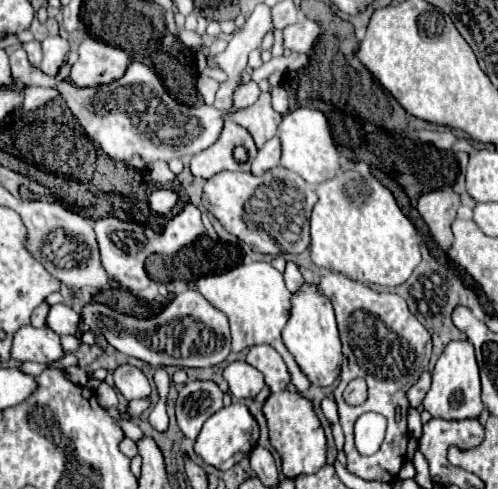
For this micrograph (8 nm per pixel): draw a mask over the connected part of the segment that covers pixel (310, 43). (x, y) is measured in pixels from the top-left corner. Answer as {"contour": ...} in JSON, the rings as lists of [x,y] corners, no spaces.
{"contour":[[[306,18],[302,22],[296,22],[292,26],[286,26],[282,30],[284,48],[288,48],[292,52],[304,52],[304,54],[308,54],[313,49],[318,34],[320,34],[320,28],[310,18]]]}

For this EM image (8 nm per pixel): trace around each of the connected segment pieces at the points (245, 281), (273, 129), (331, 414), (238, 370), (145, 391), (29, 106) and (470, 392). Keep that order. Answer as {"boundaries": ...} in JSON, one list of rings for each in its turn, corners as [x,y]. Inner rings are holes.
{"boundaries":[[[[268,262],[242,264],[224,274],[204,276],[192,288],[198,290],[212,306],[216,306],[218,310],[222,310],[228,316],[230,328],[232,328],[232,350],[234,352],[240,352],[244,348],[252,348],[258,344],[268,344],[284,358],[288,372],[290,372],[290,382],[294,384],[294,388],[300,394],[304,394],[310,388],[308,378],[296,366],[292,354],[286,350],[286,346],[280,338],[280,332],[286,326],[288,314],[292,308],[292,302],[290,302],[292,294],[288,292],[282,274],[272,264],[268,264]]],[[[262,92],[258,102],[238,114],[232,116],[232,120],[240,126],[244,126],[254,142],[256,142],[256,148],[262,148],[270,138],[276,136],[278,132],[278,124],[282,120],[282,116],[272,108],[272,102],[270,102],[270,94],[268,92]]],[[[324,398],[320,402],[320,408],[322,408],[322,414],[330,420],[330,422],[338,422],[338,412],[336,412],[336,402],[332,398]]],[[[232,362],[224,368],[224,380],[230,384],[230,392],[234,398],[256,398],[256,394],[264,388],[262,374],[252,368],[248,362]]],[[[120,366],[114,370],[114,382],[116,388],[120,390],[120,394],[126,400],[134,400],[134,398],[148,398],[150,396],[150,384],[148,378],[142,374],[142,370],[138,370],[136,366]]],[[[28,88],[26,90],[26,98],[22,102],[22,108],[20,112],[30,112],[30,110],[36,110],[40,106],[44,106],[48,100],[56,98],[58,92],[54,88]]],[[[468,340],[450,342],[442,356],[438,358],[434,372],[432,372],[432,386],[422,402],[424,410],[428,410],[434,418],[442,420],[464,420],[464,418],[478,418],[482,412],[482,400],[480,400],[480,376],[478,376],[478,364],[472,350],[472,344]]]]}

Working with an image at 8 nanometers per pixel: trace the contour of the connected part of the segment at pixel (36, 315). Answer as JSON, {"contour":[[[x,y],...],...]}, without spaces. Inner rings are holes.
{"contour":[[[44,302],[44,304],[40,304],[34,312],[32,312],[32,326],[36,326],[36,328],[42,328],[42,326],[46,326],[46,316],[48,316],[48,310],[50,310],[50,306]]]}

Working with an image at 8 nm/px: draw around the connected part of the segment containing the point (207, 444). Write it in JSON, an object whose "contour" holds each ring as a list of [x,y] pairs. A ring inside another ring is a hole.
{"contour":[[[232,402],[230,406],[218,410],[216,414],[212,414],[204,426],[200,436],[196,438],[194,450],[198,456],[202,456],[202,460],[218,470],[228,470],[234,464],[238,464],[242,458],[246,458],[250,454],[250,450],[256,446],[258,442],[258,422],[256,418],[250,414],[248,406],[242,402]]]}

